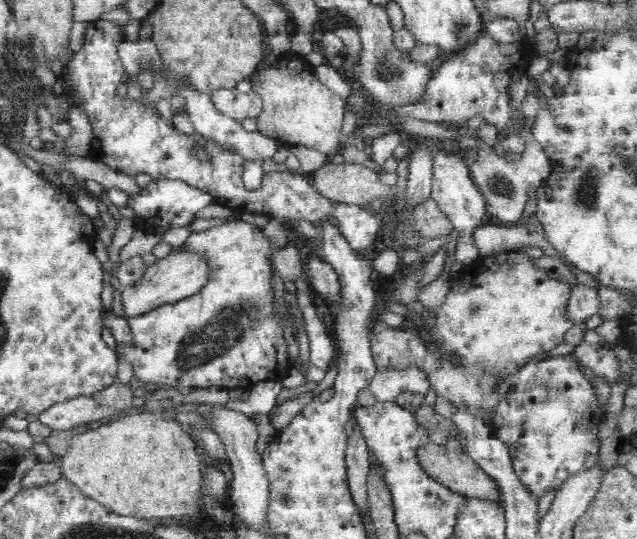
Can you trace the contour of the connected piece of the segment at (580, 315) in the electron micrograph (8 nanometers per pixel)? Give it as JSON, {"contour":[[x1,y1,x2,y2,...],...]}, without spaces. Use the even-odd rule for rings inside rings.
{"contour":[[576,284,568,302,568,316,574,321,587,322,600,310,598,288,587,284]]}

